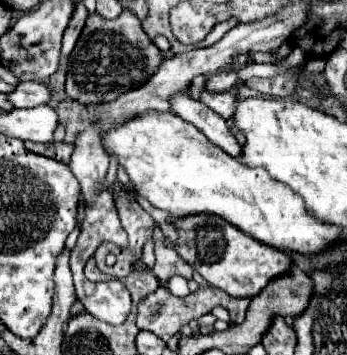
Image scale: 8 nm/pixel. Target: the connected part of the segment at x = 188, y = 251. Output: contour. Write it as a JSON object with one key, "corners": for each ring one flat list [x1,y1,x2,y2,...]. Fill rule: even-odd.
{"corners":[[190,214,186,218,174,218,172,220,176,232,178,232,178,240,176,244,168,240,168,244,178,252,180,258,184,258,210,286,216,286,220,290,224,290,230,296,256,296,272,278,280,276,282,272,290,270,290,256,286,256,282,250,274,250,272,246,266,246,264,242,254,240,252,236,236,230,234,224,226,222,224,218,218,218,216,214]]}

